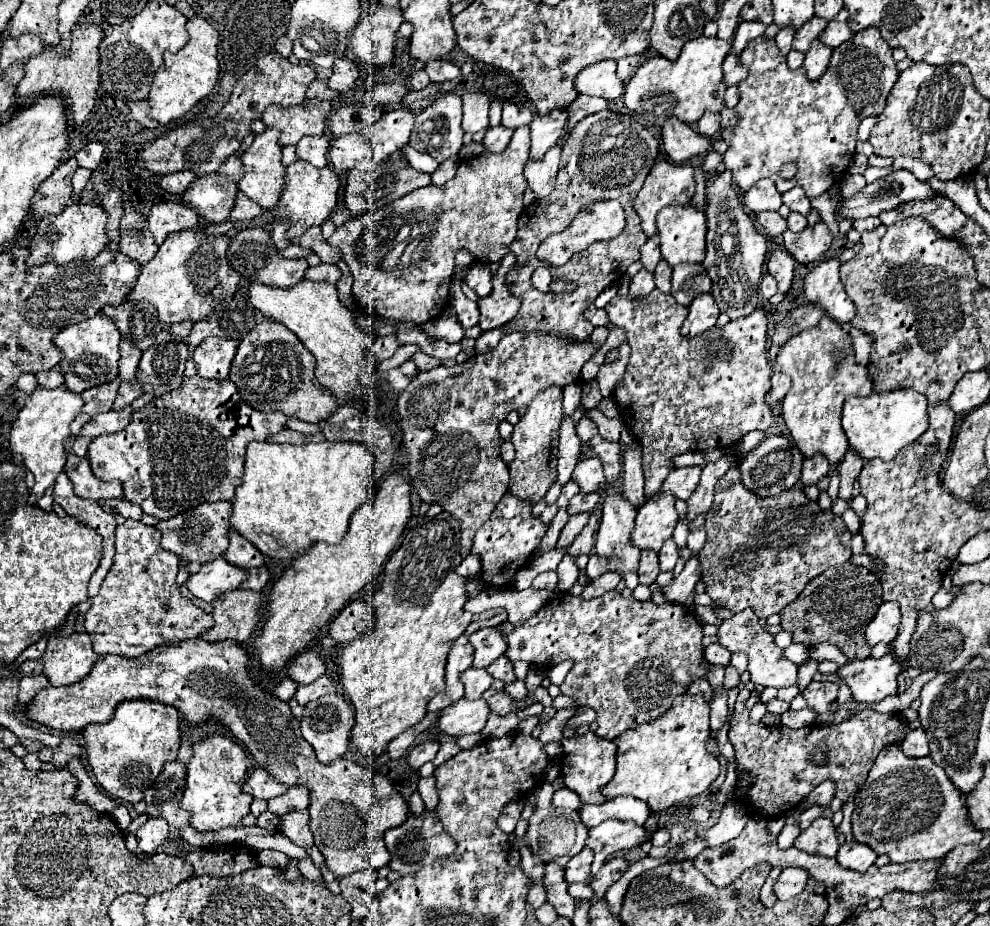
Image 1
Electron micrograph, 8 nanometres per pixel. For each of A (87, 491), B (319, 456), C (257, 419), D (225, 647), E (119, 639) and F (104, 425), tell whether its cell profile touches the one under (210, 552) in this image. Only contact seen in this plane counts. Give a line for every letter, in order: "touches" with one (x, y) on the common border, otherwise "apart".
A: apart
B: touches (230, 515)
C: touches (195, 506)
D: apart
E: touches (164, 547)
F: apart

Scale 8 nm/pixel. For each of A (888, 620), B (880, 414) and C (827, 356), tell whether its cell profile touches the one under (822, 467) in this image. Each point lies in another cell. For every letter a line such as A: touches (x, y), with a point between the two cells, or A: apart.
A: apart
B: apart
C: touches (823, 455)

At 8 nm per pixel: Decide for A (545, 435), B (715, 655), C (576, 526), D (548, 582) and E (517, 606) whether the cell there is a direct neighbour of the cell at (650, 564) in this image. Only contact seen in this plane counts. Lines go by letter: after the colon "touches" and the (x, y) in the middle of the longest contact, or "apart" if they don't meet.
A: apart
B: apart
C: apart
D: apart
E: apart

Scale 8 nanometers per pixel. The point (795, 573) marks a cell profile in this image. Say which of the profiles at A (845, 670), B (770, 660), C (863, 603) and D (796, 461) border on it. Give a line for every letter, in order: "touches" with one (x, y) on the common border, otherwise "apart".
A: apart
B: touches (751, 609)
C: touches (809, 581)
D: touches (755, 493)

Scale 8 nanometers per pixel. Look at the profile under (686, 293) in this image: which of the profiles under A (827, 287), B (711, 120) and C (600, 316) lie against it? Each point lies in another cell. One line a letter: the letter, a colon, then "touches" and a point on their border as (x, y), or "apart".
A: apart
B: apart
C: apart

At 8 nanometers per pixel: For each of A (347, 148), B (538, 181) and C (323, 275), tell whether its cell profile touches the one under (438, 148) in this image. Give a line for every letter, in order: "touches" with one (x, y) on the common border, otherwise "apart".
A: touches (412, 127)
B: apart
C: apart

